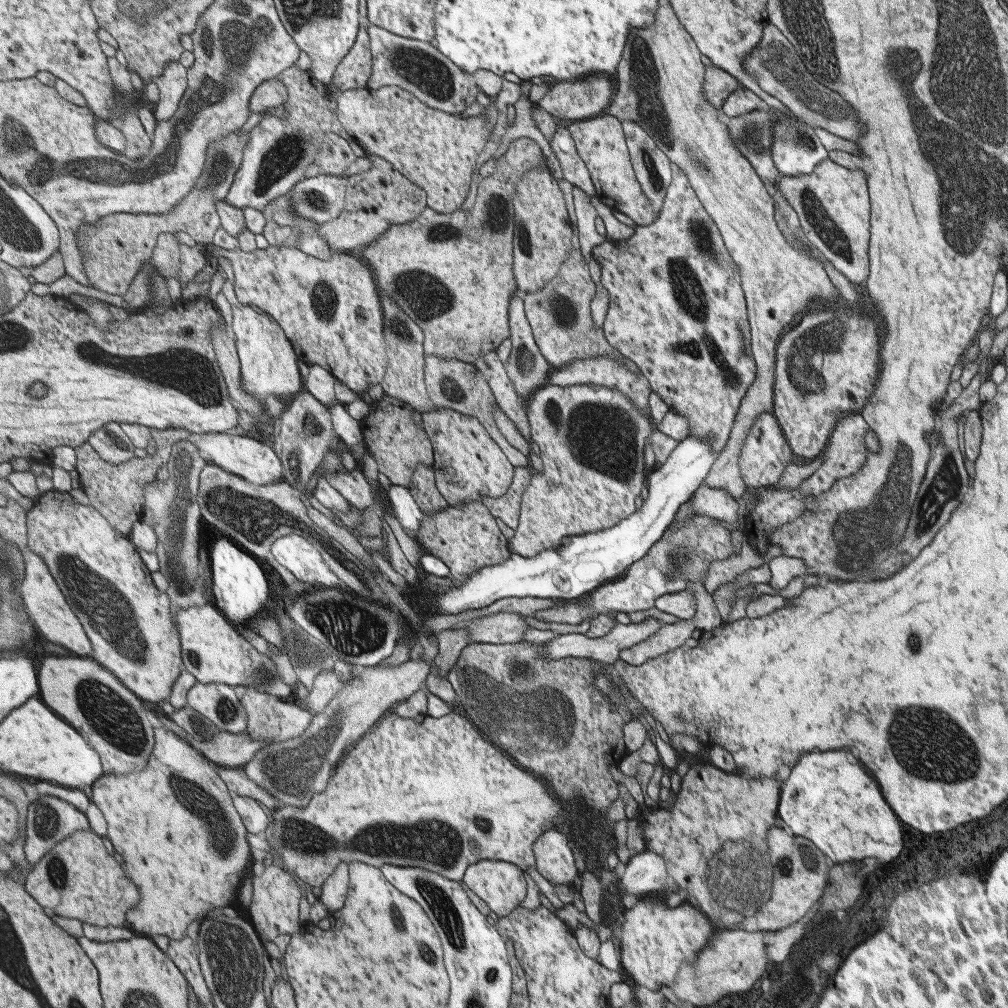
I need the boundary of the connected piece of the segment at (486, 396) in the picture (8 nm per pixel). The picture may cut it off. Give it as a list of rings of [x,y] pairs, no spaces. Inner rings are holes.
[[[427,354],[425,374],[429,396],[437,407],[453,409],[454,411],[478,418],[493,437],[497,446],[503,449],[508,459],[514,465],[526,467],[531,464],[530,458],[524,452],[515,448],[507,440],[507,437],[501,433],[501,430],[497,428],[497,421],[494,415],[499,405],[497,397],[494,395],[490,384],[486,381],[484,374],[474,363]]]

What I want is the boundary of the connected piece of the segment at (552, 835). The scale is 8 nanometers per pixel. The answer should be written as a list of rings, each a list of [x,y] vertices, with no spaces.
[[[549,829],[533,843],[534,867],[551,884],[564,884],[569,886],[573,878],[580,875],[573,863],[571,849],[567,845],[568,841],[565,835],[555,831],[555,829]]]

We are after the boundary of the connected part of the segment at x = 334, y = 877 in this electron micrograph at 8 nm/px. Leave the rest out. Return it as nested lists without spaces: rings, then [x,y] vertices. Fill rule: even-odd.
[[[342,862],[335,867],[334,873],[325,881],[322,886],[319,900],[326,904],[330,910],[341,910],[350,893],[350,864]]]

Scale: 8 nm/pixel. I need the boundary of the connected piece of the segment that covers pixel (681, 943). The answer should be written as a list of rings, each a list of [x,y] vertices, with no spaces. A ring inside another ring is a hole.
[[[659,900],[635,902],[633,907],[623,911],[623,922],[619,924],[617,934],[619,940],[615,941],[623,970],[635,985],[653,992],[658,991],[661,985],[672,983],[675,979],[673,974],[677,975],[680,965],[695,960],[699,948],[703,948],[709,936],[713,935],[707,918],[689,902],[681,906],[675,902],[673,906],[675,908],[667,908],[667,904]],[[653,926],[657,926],[655,932]]]

